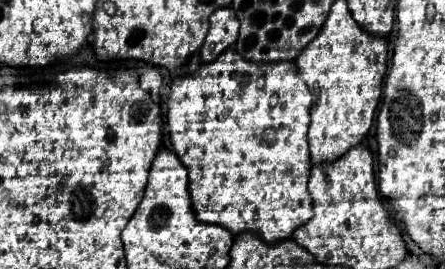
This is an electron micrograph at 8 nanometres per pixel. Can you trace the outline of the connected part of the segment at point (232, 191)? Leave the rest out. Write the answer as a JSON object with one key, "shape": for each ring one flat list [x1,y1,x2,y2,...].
{"shape":[[227,49,225,53,221,53,221,57,217,61,201,65,197,73,193,73,189,77,179,77,179,79,173,81,171,95,167,99,167,129,169,129,169,139,171,139,173,151,177,153,179,161,189,171,189,195,191,195,191,205,193,205,197,221,211,223,211,225,221,225,227,231,231,231,233,235,255,233,265,243,273,245,273,243,291,239,293,231,297,227,305,225,305,221,309,221,313,217,311,195,307,191,307,181,309,181,309,173,311,173,311,159,309,159,309,145,307,145,311,101,313,101,313,97,311,97,305,81,299,77,297,67,293,63,279,61,279,63,273,63,273,65,263,65,263,63,255,65,255,63,249,63,249,61,241,59,241,55,235,49]]}

